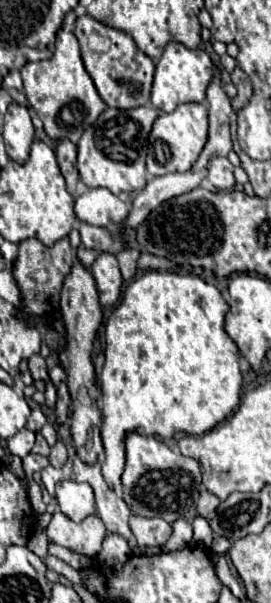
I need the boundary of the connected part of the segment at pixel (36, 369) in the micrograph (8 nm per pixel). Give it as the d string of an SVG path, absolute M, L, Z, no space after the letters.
M34 354L30 360L28 360L28 366L30 366L30 372L32 372L32 378L38 382L38 380L48 380L48 366L46 366L46 360L40 356L40 354Z

